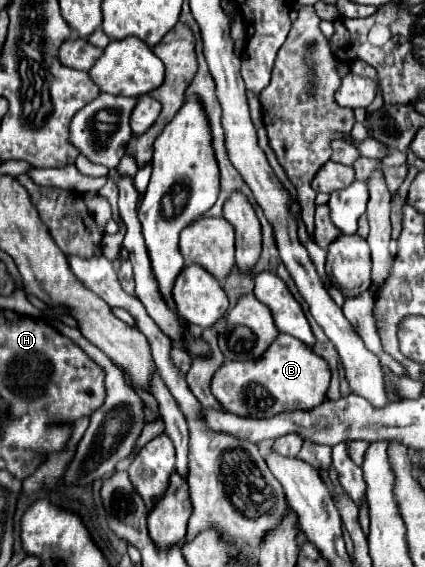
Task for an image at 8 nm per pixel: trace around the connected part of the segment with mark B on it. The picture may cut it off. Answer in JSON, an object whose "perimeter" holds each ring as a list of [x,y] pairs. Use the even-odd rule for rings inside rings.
{"perimeter":[[[280,334],[258,360],[246,362],[224,362],[210,382],[214,398],[230,414],[244,418],[272,418],[282,410],[310,410],[318,402],[326,400],[326,390],[330,384],[330,368],[324,358],[316,356],[312,348]]]}

